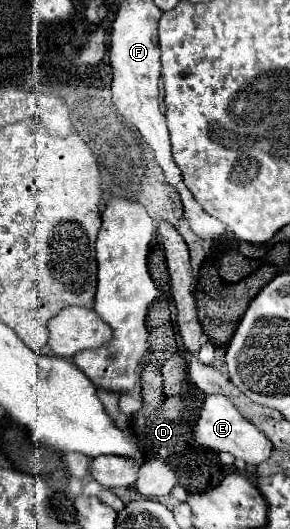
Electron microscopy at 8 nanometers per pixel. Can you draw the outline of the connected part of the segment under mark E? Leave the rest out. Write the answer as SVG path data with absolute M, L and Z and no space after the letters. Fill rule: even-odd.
M207 395L201 409L201 417L195 427L195 443L213 451L227 451L237 459L243 459L247 465L259 465L271 455L271 441L259 431L251 421L247 421L225 395Z

